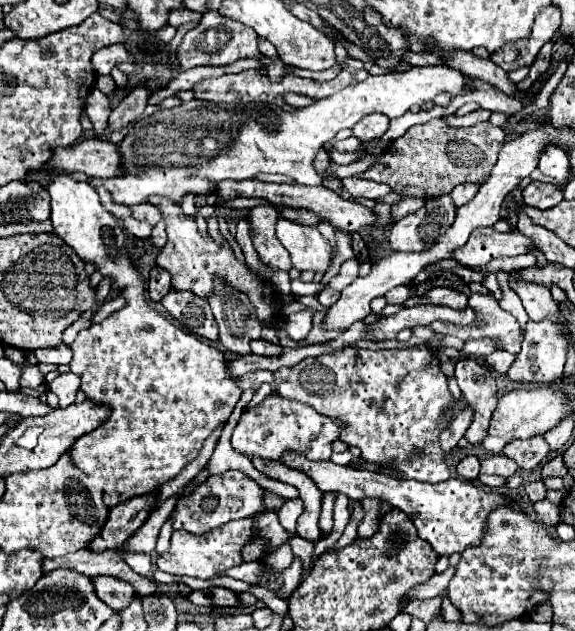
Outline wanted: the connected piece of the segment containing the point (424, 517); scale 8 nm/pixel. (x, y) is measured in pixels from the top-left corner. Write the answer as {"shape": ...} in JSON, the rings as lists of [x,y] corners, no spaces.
{"shape":[[[284,452],[284,466],[304,472],[322,492],[342,492],[352,500],[360,500],[366,494],[370,498],[382,498],[394,508],[402,510],[416,526],[416,532],[422,540],[434,546],[438,556],[452,556],[454,552],[464,552],[468,546],[478,546],[482,542],[488,514],[500,506],[510,506],[510,498],[496,490],[474,486],[472,482],[462,482],[458,478],[448,478],[438,484],[424,484],[418,480],[398,480],[388,474],[354,470],[350,466],[338,466],[332,460],[312,462],[300,452]]]}

